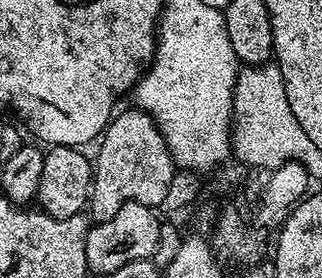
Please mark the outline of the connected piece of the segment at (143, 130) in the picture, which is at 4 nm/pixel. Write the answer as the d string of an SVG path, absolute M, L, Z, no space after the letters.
M131 109L115 116L99 140L100 152L94 155L94 174L90 196L91 218L97 223L110 221L118 209L127 203L141 203L147 207L159 208L166 197L171 179L178 168L172 162L172 151L164 134L156 127L147 111Z

